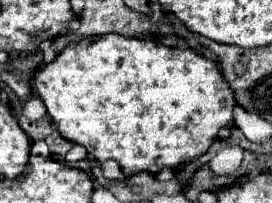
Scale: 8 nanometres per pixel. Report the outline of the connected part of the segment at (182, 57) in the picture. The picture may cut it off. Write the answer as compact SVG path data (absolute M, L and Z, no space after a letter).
M109 33L109 35L101 35L97 39L83 39L81 43L77 45L69 45L63 53L57 55L57 59L53 63L47 63L41 71L35 73L35 79L33 79L33 91L41 97L41 101L45 103L47 107L47 113L49 117L53 119L53 123L59 125L59 133L71 141L71 143L77 143L77 145L83 145L87 149L89 155L93 155L99 163L107 161L107 159L113 159L119 163L121 171L125 175L135 175L139 171L147 171L151 175L157 175L161 169L175 169L179 165L185 165L197 157L201 157L203 153L207 153L207 149L211 147L213 141L219 139L219 129L223 127L233 127L233 107L237 105L235 103L235 93L231 91L229 83L223 79L221 71L217 69L217 63L211 61L211 59L205 59L201 55L197 55L195 51L191 49L171 49L171 47L165 47L165 45L159 45L155 43L153 39L129 39L129 37L123 37L123 35L115 35L115 33Z

